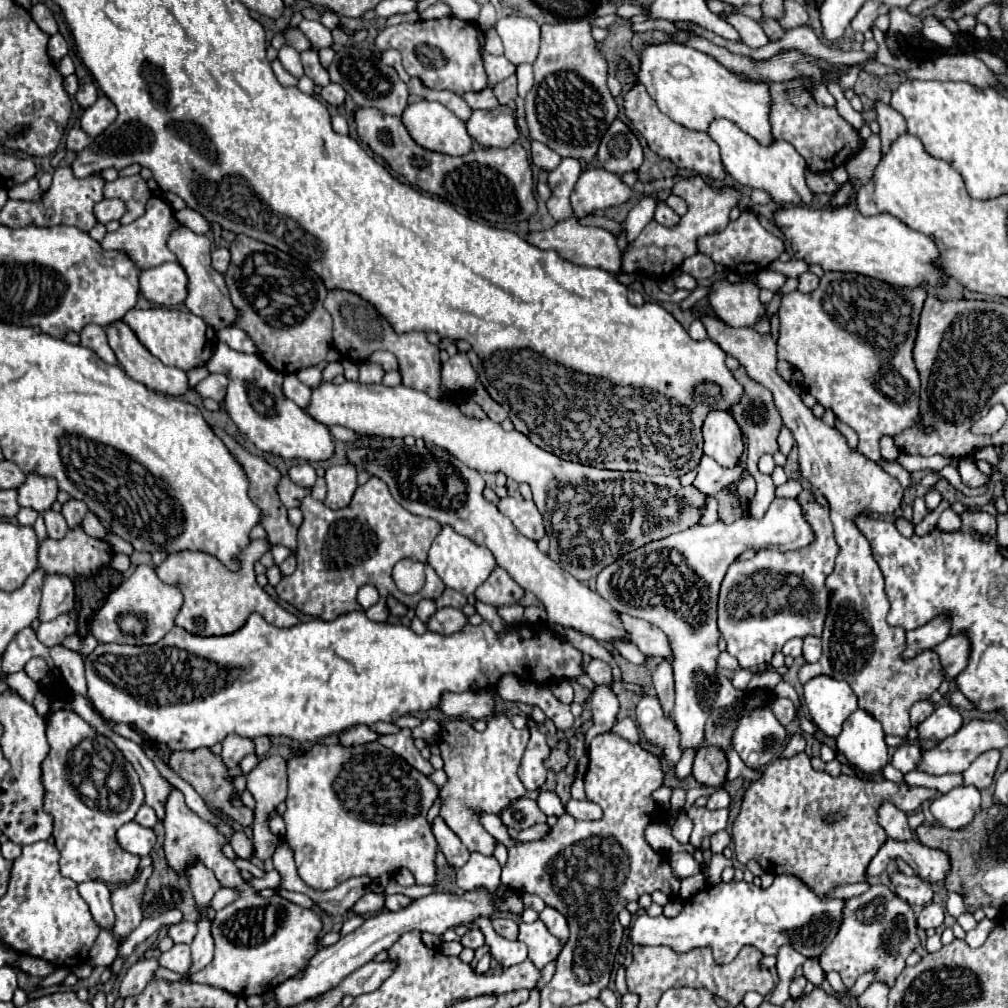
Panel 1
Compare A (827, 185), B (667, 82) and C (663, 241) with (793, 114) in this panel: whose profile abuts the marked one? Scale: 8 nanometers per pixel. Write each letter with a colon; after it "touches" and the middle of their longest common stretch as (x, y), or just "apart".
A: touches (820, 172)
B: touches (769, 105)
C: apart

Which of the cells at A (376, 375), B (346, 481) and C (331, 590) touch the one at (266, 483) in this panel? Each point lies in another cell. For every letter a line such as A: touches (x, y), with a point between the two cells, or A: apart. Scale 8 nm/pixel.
A: apart
B: apart
C: touches (296, 539)

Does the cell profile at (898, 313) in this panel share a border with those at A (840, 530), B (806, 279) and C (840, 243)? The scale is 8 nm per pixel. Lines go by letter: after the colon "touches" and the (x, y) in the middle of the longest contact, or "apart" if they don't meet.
A: touches (881, 467)
B: touches (810, 291)
C: touches (875, 278)

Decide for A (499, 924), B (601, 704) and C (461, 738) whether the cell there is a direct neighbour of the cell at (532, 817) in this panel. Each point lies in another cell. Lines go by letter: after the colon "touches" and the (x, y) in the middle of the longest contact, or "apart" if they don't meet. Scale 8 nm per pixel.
A: apart
B: apart
C: touches (510, 803)

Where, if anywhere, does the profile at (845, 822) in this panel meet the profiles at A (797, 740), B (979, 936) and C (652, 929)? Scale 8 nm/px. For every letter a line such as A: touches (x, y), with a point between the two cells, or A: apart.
A: touches (793, 756)
B: apart
C: touches (802, 881)

